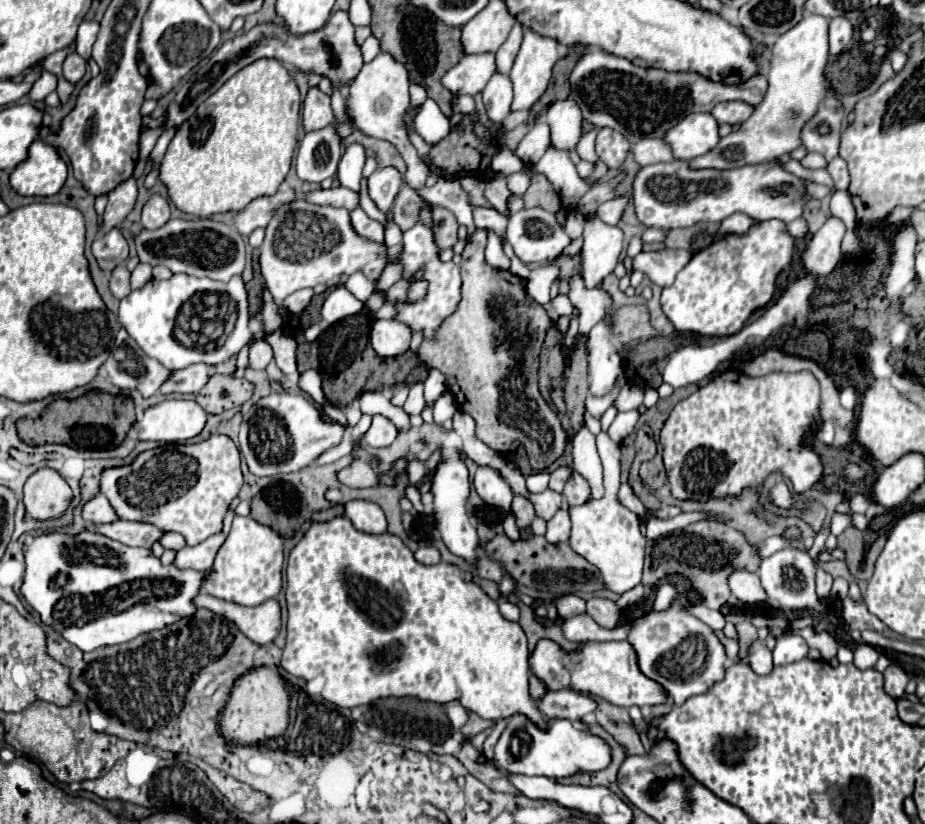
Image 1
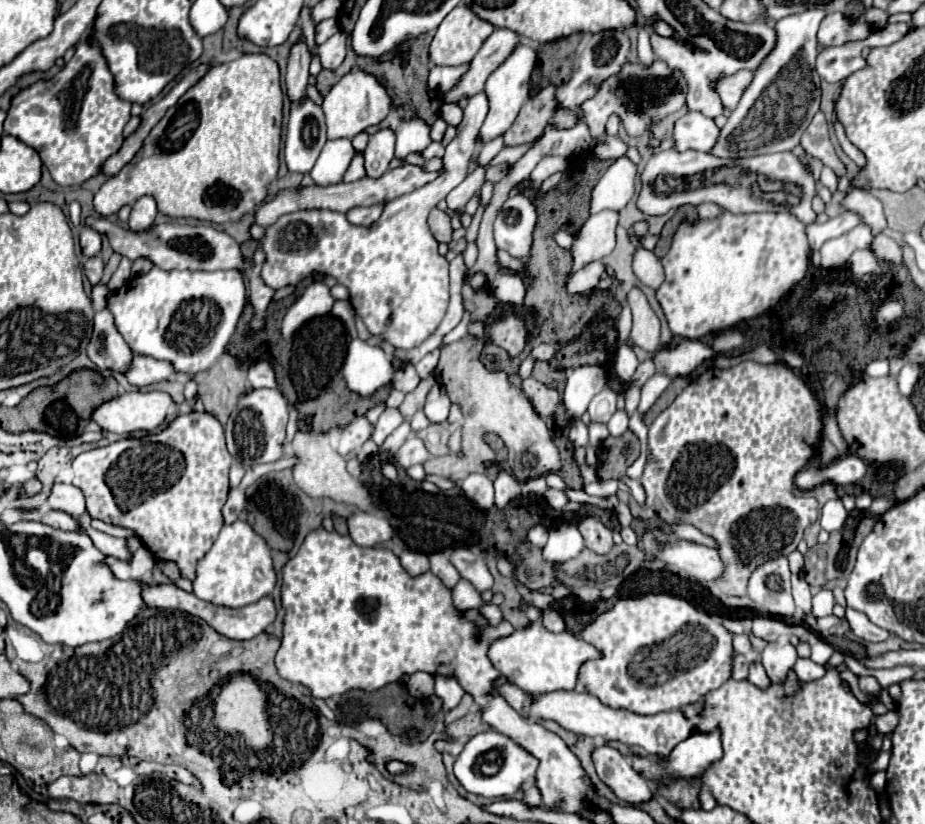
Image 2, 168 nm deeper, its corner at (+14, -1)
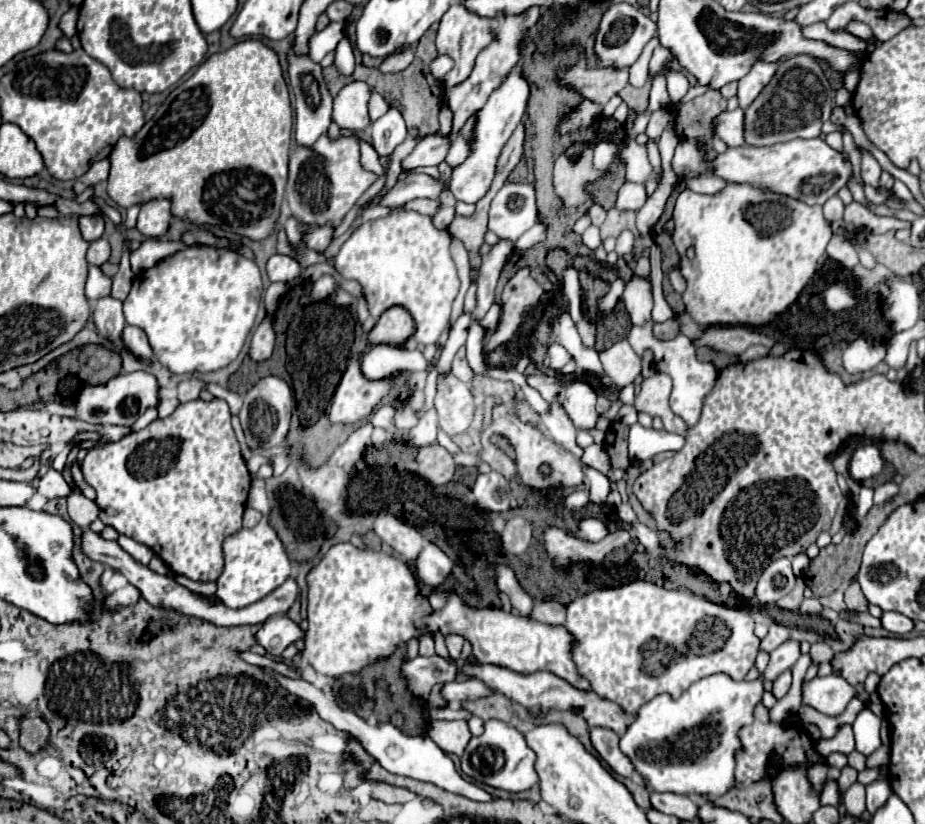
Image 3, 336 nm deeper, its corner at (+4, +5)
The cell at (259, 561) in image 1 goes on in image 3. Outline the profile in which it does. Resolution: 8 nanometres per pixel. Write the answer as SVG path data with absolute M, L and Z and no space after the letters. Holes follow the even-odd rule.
M262 519L252 529L240 529L232 537L228 537L224 541L224 561L226 561L224 573L216 581L218 585L216 597L226 607L232 607L232 609L242 609L246 605L260 601L276 587L280 587L290 575L290 559L276 531L268 525L266 519Z

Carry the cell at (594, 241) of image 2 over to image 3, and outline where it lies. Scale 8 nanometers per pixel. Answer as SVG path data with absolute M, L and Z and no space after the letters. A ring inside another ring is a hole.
M626 181L620 187L620 191L618 191L616 205L618 205L618 209L632 209L632 211L636 211L636 209L640 209L646 203L646 197L648 195L646 195L644 185L636 185L636 183Z

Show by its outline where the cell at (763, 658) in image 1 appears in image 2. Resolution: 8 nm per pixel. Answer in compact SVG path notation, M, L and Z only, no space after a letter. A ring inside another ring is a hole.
M750 663L750 675L748 675L748 681L754 683L756 687L760 689L766 689L770 685L770 679L762 667L762 663Z

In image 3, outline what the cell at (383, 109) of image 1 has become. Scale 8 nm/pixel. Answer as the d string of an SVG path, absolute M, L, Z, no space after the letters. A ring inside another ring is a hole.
M354 81L346 85L334 99L334 121L340 127L350 129L368 129L370 115L368 115L368 99L370 87L362 81Z

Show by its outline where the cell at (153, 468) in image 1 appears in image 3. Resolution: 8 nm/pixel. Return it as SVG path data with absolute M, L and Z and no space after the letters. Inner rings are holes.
M196 399L196 401L188 401L184 405L178 405L176 411L166 417L166 419L156 419L152 421L148 427L140 429L140 431L132 431L128 433L126 437L122 437L120 441L116 443L110 443L106 447L98 447L98 449L90 449L82 461L82 475L86 479L86 483L90 483L96 491L96 505L100 509L100 519L104 525L110 525L114 527L120 535L128 535L144 545L148 545L174 573L182 573L186 577L190 577L192 581L200 581L200 583L208 583L208 581L216 581L224 569L224 555L222 555L222 543L226 537L230 537L232 533L236 533L240 527L242 527L242 513L244 513L244 507L246 507L246 501L248 501L248 489L250 489L250 471L246 467L246 461L242 459L242 453L240 453L240 443L236 441L236 435L232 431L232 425L230 425L230 409L228 405L222 405L222 399L212 399L212 401L202 401L202 399ZM128 459L130 459L130 469L140 473L140 477L134 477L130 471L128 471Z

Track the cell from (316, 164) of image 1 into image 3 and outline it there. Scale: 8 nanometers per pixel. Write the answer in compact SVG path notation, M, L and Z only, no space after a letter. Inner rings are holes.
M294 41L286 55L288 61L288 77L290 87L296 97L296 141L298 145L310 147L322 133L328 131L330 119L332 119L332 95L326 89L326 83L322 79L322 67L320 63L314 63L310 55L298 55L294 51Z

